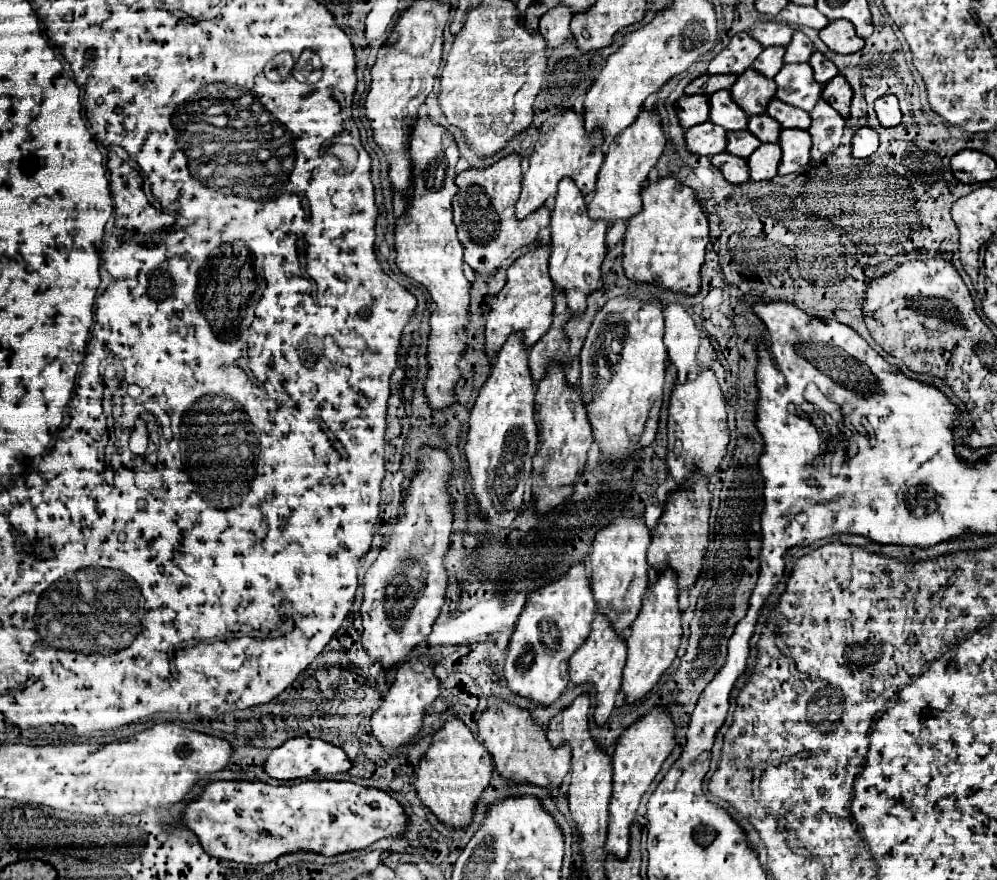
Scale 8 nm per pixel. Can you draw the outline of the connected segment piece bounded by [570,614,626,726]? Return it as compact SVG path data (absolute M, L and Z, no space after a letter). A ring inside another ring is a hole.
M596 614L594 622L592 622L590 636L570 658L570 680L572 680L572 684L574 686L592 684L596 690L596 710L594 710L596 726L604 726L608 722L608 716L614 708L614 698L616 698L620 684L622 684L624 662L626 662L626 642L616 636L616 632L614 632L614 628L610 628L610 622L606 620L606 616Z

